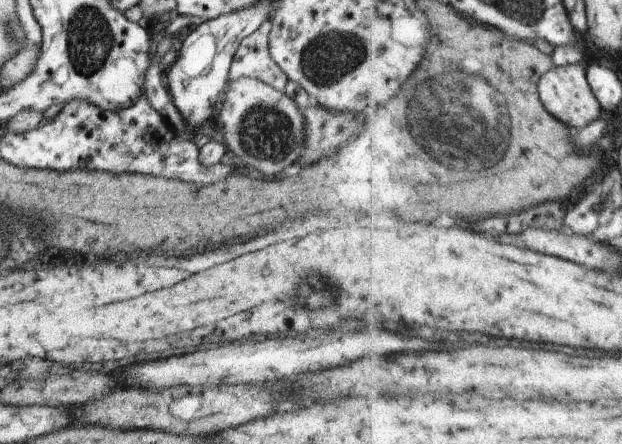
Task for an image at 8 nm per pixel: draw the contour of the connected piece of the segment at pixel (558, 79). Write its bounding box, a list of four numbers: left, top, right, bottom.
[538,63,603,127]

